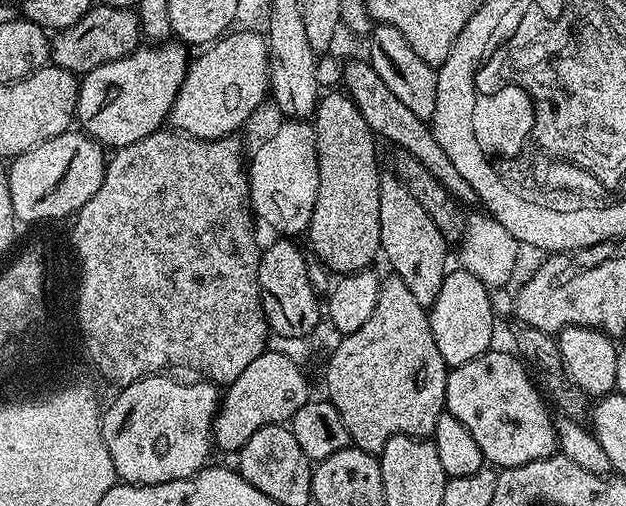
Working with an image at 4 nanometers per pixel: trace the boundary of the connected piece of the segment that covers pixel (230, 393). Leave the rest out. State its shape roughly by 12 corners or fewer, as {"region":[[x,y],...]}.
{"region":[[267,351],[225,386],[214,445],[234,455],[308,400],[303,366]]}

